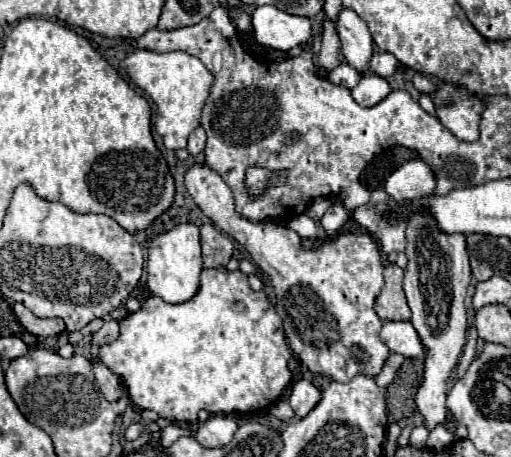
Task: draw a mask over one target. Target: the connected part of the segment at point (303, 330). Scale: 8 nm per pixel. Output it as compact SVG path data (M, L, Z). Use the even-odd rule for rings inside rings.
M193 164L185 174L185 186L195 204L209 216L223 232L233 236L239 244L247 248L253 262L269 274L275 294L277 294L277 314L283 320L285 336L295 352L295 356L313 372L327 376L335 382L349 382L357 372L365 372L367 376L377 376L389 356L389 348L379 340L381 320L373 310L375 296L383 286L383 264L377 242L369 234L341 234L317 248L303 250L299 236L279 224L273 222L251 222L241 220L233 206L231 188L223 182L223 178L207 164Z

